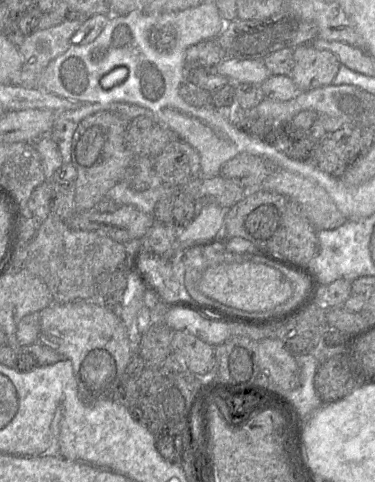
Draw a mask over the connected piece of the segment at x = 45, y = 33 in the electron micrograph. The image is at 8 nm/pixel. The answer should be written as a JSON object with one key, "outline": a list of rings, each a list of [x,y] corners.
{"outline":[[[81,16],[47,29],[38,29],[25,37],[18,46],[23,58],[20,86],[37,87],[38,79],[45,67],[72,45],[73,34],[90,16]]]}

